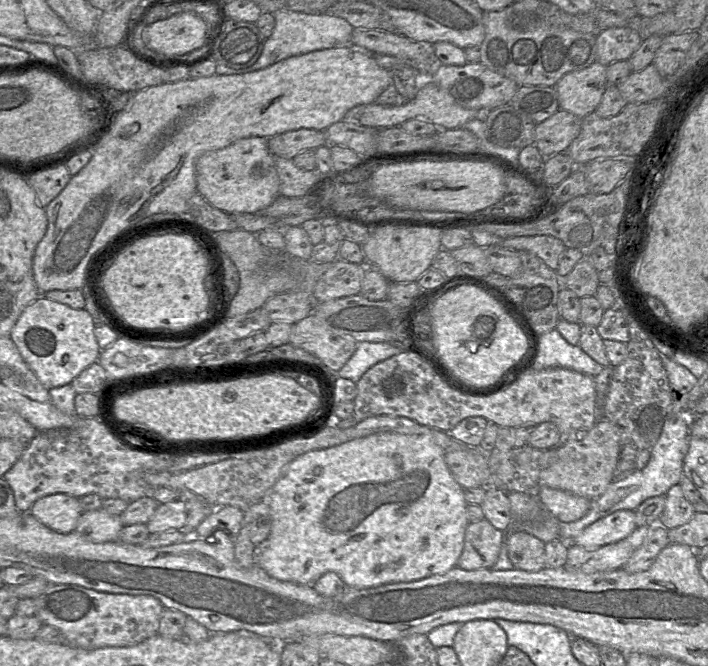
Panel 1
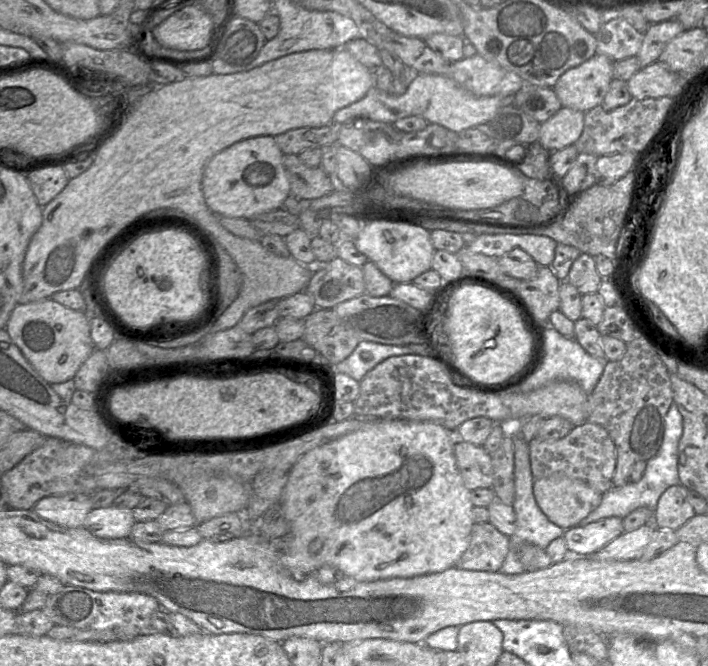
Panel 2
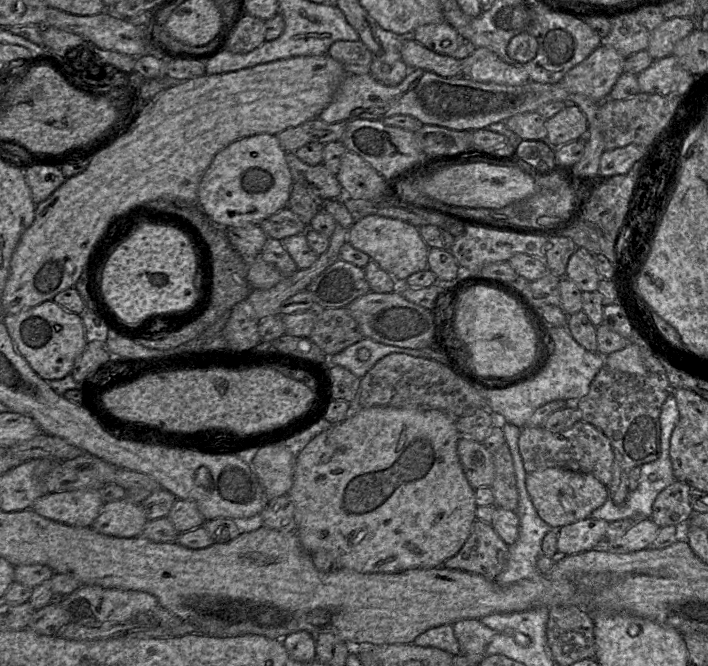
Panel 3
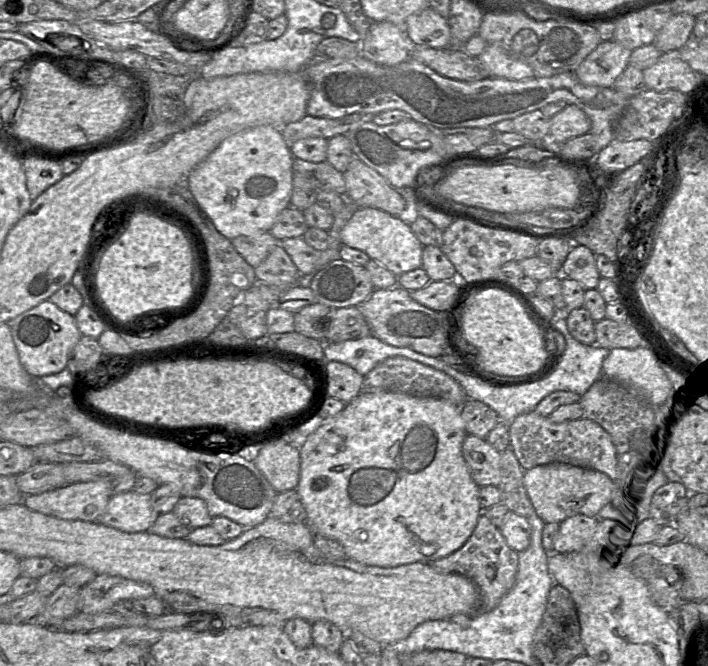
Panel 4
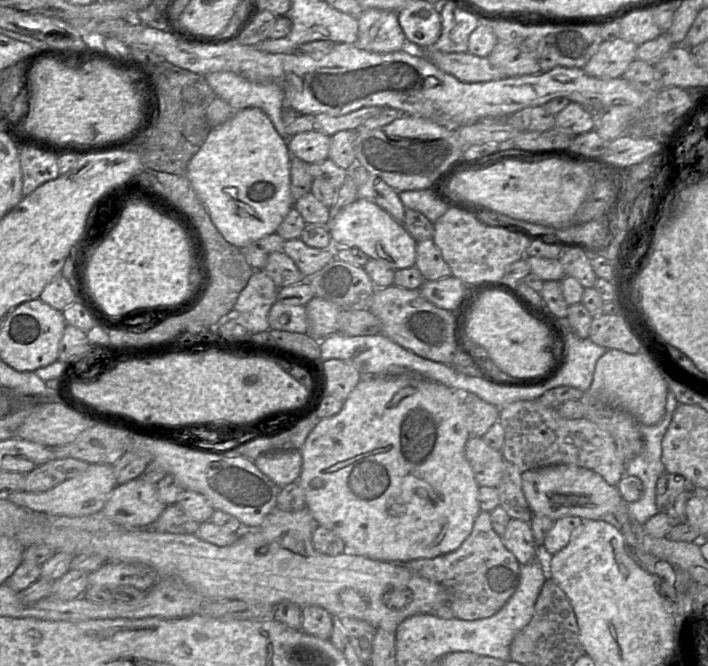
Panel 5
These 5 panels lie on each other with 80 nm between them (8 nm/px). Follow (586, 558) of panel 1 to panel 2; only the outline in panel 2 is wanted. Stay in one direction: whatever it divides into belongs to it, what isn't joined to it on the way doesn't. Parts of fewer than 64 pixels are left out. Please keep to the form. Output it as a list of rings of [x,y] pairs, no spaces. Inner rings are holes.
[[[651,522],[630,532],[623,532],[620,536],[591,555],[591,557],[599,560],[615,561],[636,559],[652,539],[655,530],[656,527]]]

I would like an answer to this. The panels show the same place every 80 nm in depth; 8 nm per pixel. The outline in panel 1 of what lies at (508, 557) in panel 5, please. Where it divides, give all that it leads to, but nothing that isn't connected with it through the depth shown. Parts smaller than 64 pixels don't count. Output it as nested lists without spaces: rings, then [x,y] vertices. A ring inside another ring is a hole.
[[[485,518],[470,522],[464,538],[464,548],[456,567],[463,570],[490,569],[496,563],[506,539],[506,533],[496,529]]]

